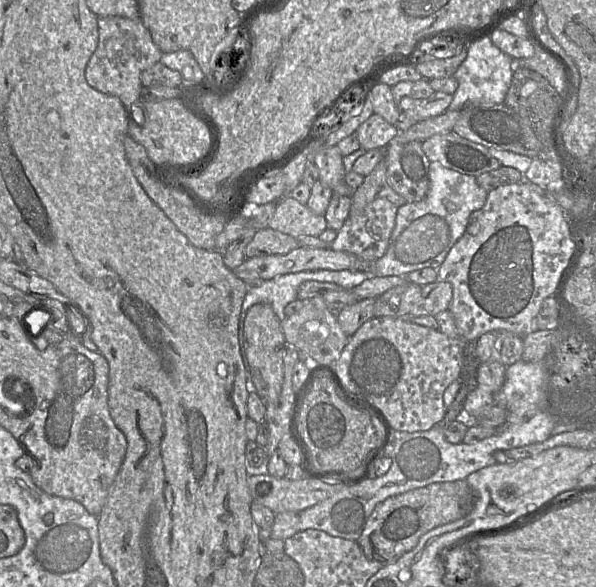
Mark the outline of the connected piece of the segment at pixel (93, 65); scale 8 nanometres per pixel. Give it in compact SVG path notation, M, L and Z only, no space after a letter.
M120 16L99 17L98 31L98 46L85 69L86 81L92 88L120 99L129 112L131 106L143 97L142 72L160 62L162 52L154 43L150 31L144 26L141 19L130 19Z

